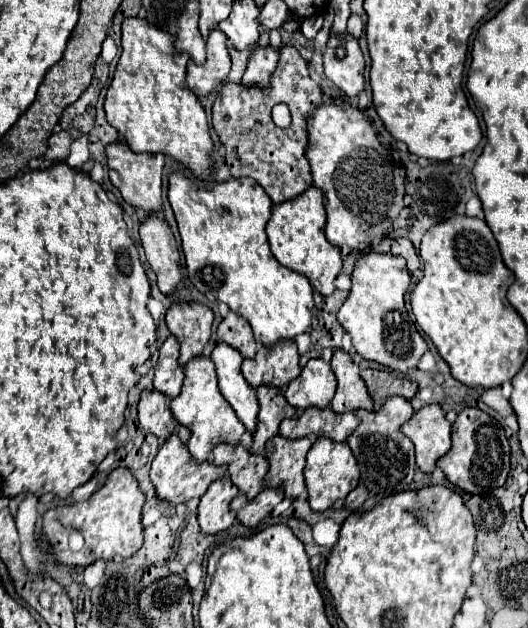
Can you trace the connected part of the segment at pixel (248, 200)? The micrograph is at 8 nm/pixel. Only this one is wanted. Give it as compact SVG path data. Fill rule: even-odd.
M173 173L169 177L167 197L179 225L187 275L201 293L205 293L207 289L219 301L227 303L233 313L245 317L251 323L255 341L259 345L273 347L281 339L283 341L295 339L295 335L311 331L313 307L315 307L313 287L303 275L283 267L269 251L265 225L271 217L273 201L269 199L265 189L257 181L249 177L241 177L241 179L229 179L225 183L217 183L217 185L197 185L183 173Z

